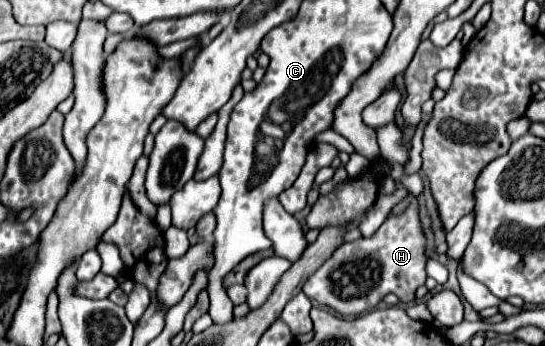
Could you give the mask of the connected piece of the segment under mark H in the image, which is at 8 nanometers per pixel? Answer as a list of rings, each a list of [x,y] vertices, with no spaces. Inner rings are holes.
[[[413,197],[403,213],[389,217],[371,237],[341,243],[305,281],[303,293],[311,301],[333,307],[343,315],[359,315],[369,311],[377,307],[387,293],[395,293],[401,303],[411,303],[415,301],[415,291],[425,285],[427,261],[427,239],[419,221],[419,199]]]

